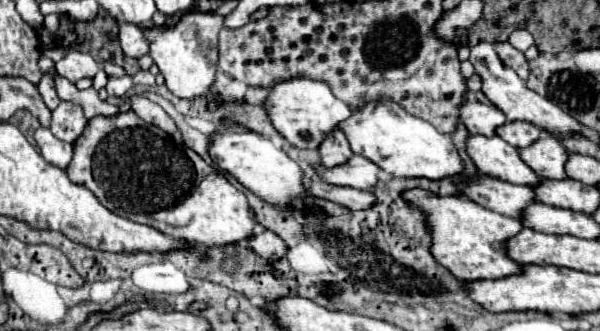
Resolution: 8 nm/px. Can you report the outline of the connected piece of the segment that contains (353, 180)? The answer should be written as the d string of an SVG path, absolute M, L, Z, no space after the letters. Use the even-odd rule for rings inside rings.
M352 155L344 165L336 165L332 169L316 163L312 165L318 173L318 177L322 181L328 181L330 185L346 185L346 187L354 187L354 189L370 189L376 185L378 181L378 167L360 157L360 155Z

